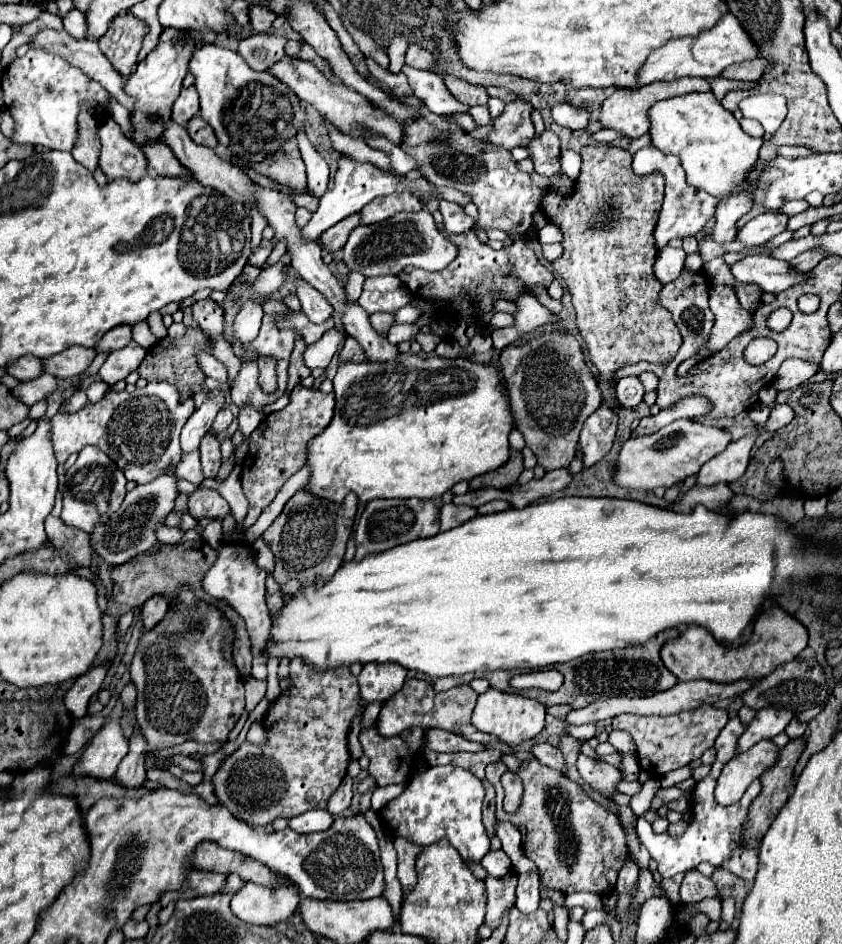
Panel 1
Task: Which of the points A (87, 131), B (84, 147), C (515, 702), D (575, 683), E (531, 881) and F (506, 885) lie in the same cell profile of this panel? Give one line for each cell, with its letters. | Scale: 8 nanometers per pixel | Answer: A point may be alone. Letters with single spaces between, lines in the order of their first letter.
A B
C
D
E
F

